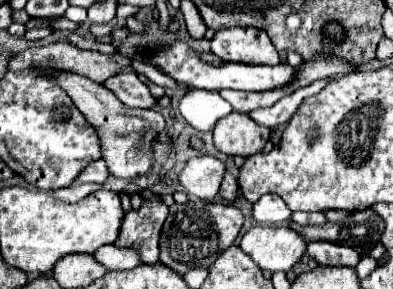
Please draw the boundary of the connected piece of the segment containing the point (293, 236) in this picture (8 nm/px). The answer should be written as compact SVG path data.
M251 227L241 239L241 249L261 269L275 273L289 271L303 257L307 241L291 227Z

